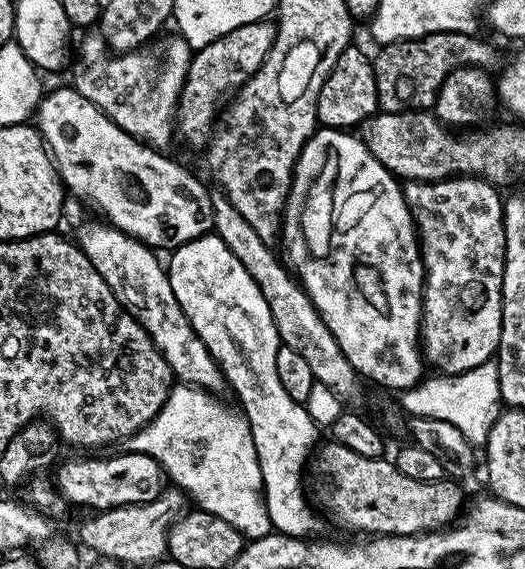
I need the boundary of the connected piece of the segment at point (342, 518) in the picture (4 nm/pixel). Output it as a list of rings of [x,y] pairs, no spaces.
[[[338,443],[330,444],[322,444],[312,454],[307,465],[307,481],[311,486],[312,500],[322,510],[325,508],[329,512],[329,517],[335,524],[342,525],[345,529],[354,529],[357,533],[369,533],[365,535],[410,537],[412,533],[428,533],[446,528],[462,516],[466,501],[456,480],[442,479],[435,483],[418,483],[415,479],[407,479],[407,475],[403,475],[403,471],[399,471],[392,460],[385,461],[386,459],[381,457],[364,458],[349,447]]]

